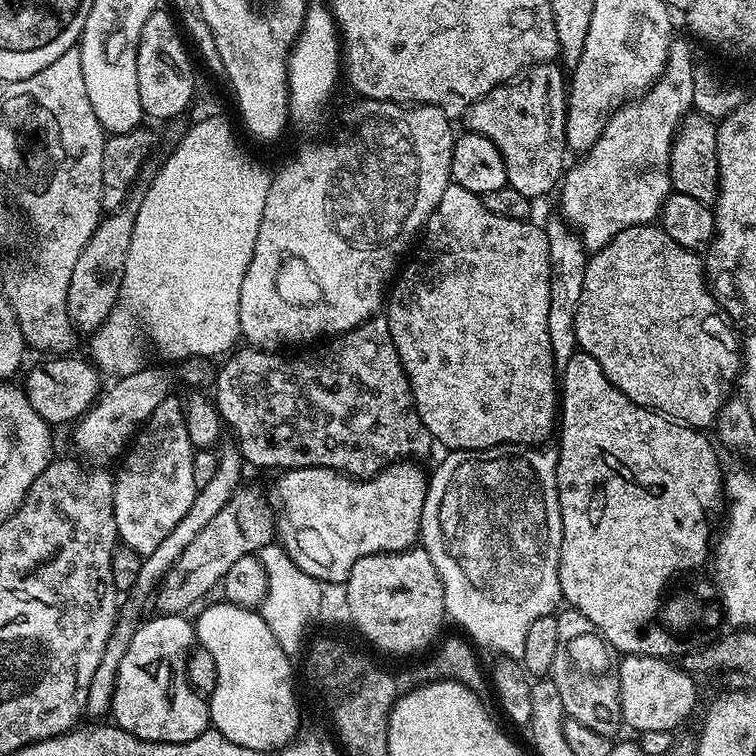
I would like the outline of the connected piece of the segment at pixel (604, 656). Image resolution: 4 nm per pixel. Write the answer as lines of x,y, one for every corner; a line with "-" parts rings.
565,607
556,616
556,621
558,647
550,679
554,686
558,686
558,698
562,698
565,717
582,722
582,726
590,726
590,730
598,734
615,737
614,734
622,728
624,719
618,694
618,660
614,649
608,645
598,626
594,626
594,622
590,622
590,618
586,618
586,614
576,608

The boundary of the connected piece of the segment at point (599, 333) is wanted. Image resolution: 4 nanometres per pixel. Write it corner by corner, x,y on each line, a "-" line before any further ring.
655,223
639,224
622,230
602,250
589,255
582,278
582,298
578,298
574,318
576,342
579,351
590,354
602,366
602,374
626,398
669,420
708,430
715,425
724,407
724,383
739,373
742,363
737,341
735,344
732,340
723,340
707,328
708,316
715,312
718,305
708,287
703,259
693,249
678,246

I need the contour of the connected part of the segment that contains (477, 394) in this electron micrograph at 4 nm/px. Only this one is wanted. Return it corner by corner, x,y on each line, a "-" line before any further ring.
448,183
446,190
442,194
442,198
438,202
438,206
430,214
428,223
422,229
422,240
424,236
424,245
420,248
420,253
409,259
403,265
402,271
395,277
394,283
390,288
390,295
386,300
386,315
388,317
388,325
390,326
390,338
394,338
394,346
398,350
398,358
402,362
402,366
408,375
410,382
410,390
412,397
416,403
418,410
418,418
422,418
422,422
426,426
428,433
432,435
433,441
437,445
445,444
445,449
459,450
461,452
469,452
470,450
478,450
479,448
497,448
500,444
526,444
529,446
540,446
545,443
544,440
548,435
553,435
554,429
558,424
558,369
556,359
550,350
550,326
546,326
546,318
550,318
550,242
548,241
547,231
543,227
540,228
536,224
532,224
528,220
515,220
514,218
502,218
498,214
490,214
490,210
486,210
483,199
477,196
476,193
466,190
462,186
454,183

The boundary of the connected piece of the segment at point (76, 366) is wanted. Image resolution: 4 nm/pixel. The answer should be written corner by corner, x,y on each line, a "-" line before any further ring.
60,354
48,359
52,360
38,365
28,376
28,401
46,423
53,426
68,423
71,425
79,420
101,395
101,373
91,359
79,360
76,354

